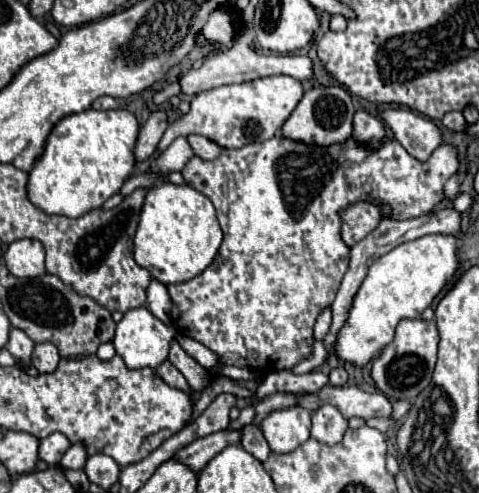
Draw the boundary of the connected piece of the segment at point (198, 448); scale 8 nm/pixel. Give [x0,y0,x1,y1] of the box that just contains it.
[176,430,242,472]

